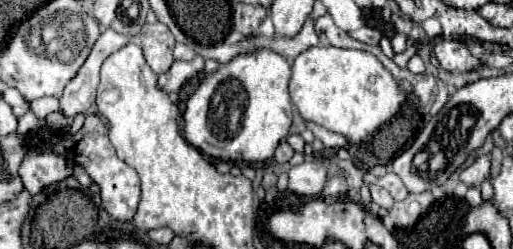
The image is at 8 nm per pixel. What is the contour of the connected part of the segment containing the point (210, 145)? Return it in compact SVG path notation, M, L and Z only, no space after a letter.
M256 48L250 54L238 54L230 62L222 64L214 74L206 74L202 84L186 102L184 112L184 138L200 152L212 158L264 162L274 156L278 142L290 132L292 126L292 102L288 96L290 62L270 48Z

